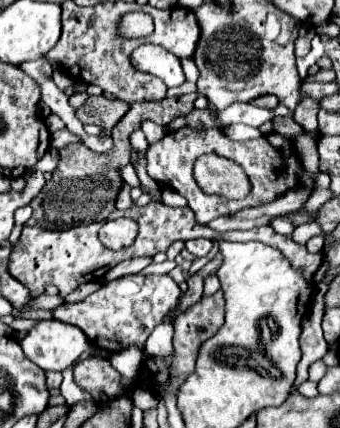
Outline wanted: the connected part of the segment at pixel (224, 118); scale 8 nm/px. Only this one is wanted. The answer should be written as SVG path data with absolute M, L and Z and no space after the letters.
M232 104L228 108L224 108L222 112L216 114L216 122L220 126L230 126L230 124L236 124L236 122L242 122L242 124L248 124L248 126L254 126L258 128L260 124L272 120L274 116L289 116L293 117L294 111L286 108L284 105L279 104L274 109L258 108L254 104Z

